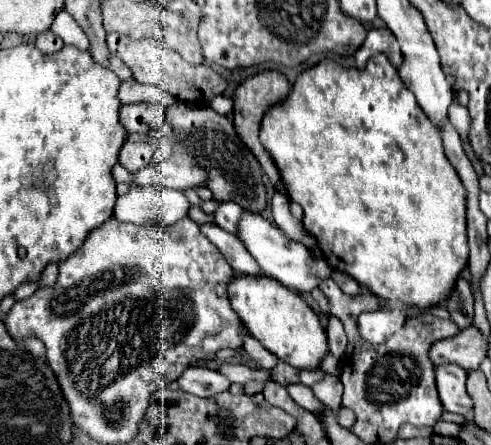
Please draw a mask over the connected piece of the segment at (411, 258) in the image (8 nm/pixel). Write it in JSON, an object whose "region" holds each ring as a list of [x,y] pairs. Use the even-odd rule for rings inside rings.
{"region":[[[375,54],[373,58],[369,58],[369,62],[363,70],[357,70],[357,68],[347,70],[347,68],[335,64],[333,60],[323,60],[317,66],[299,74],[287,100],[281,106],[273,106],[265,114],[265,120],[261,124],[261,142],[271,152],[273,160],[279,168],[281,180],[287,186],[289,198],[303,208],[303,226],[317,240],[317,246],[323,252],[323,258],[329,262],[329,266],[333,270],[353,276],[361,286],[367,286],[375,296],[385,300],[385,306],[381,306],[373,314],[365,314],[359,318],[359,332],[365,342],[383,344],[389,336],[393,336],[395,332],[401,330],[401,326],[409,318],[409,314],[407,314],[409,308],[417,308],[419,314],[423,314],[427,308],[437,306],[441,300],[445,300],[445,296],[449,296],[449,292],[453,292],[453,284],[457,282],[457,276],[463,272],[463,268],[467,266],[467,260],[469,260],[467,218],[465,218],[467,190],[463,188],[459,174],[455,172],[455,168],[451,166],[451,162],[447,160],[447,156],[443,152],[443,142],[441,142],[437,126],[425,116],[423,108],[417,104],[415,96],[405,88],[403,80],[397,74],[397,68],[391,66],[387,56]]]}

